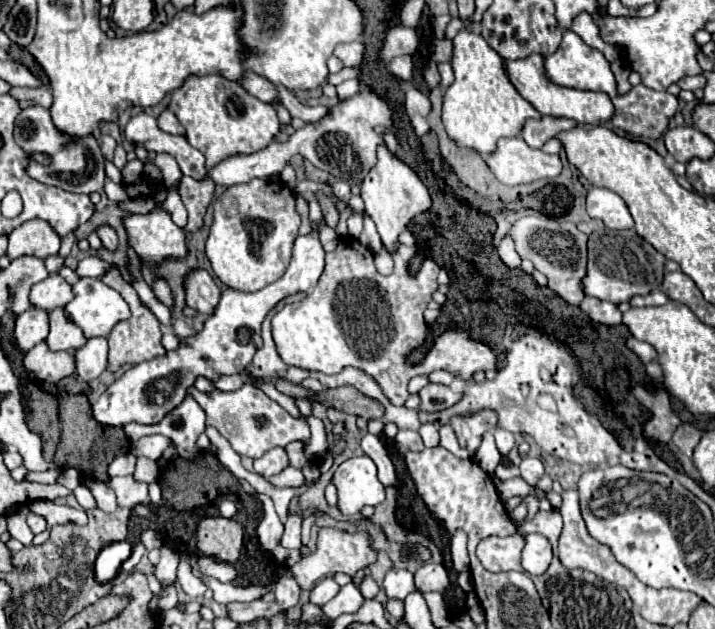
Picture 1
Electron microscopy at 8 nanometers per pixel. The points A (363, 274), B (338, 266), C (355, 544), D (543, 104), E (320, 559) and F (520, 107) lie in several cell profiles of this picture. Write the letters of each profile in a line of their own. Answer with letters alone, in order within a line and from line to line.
A B
C E
D
F

